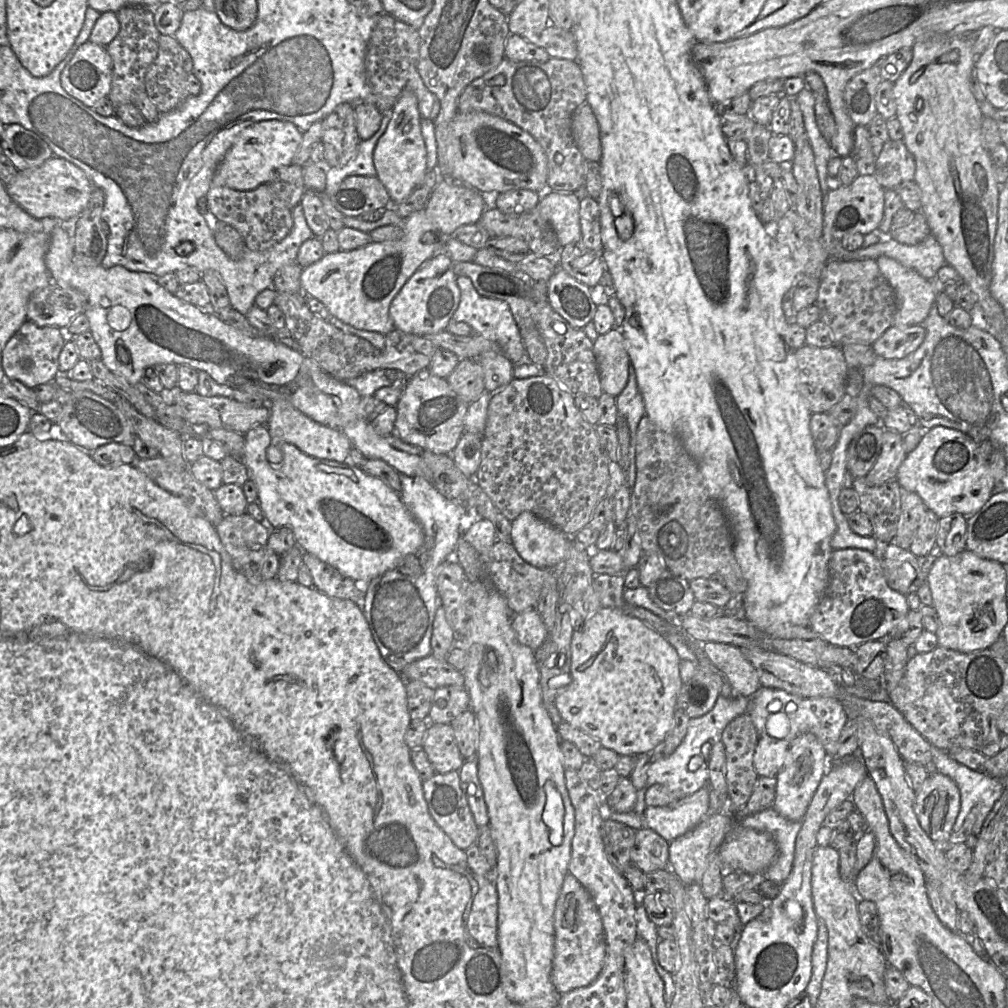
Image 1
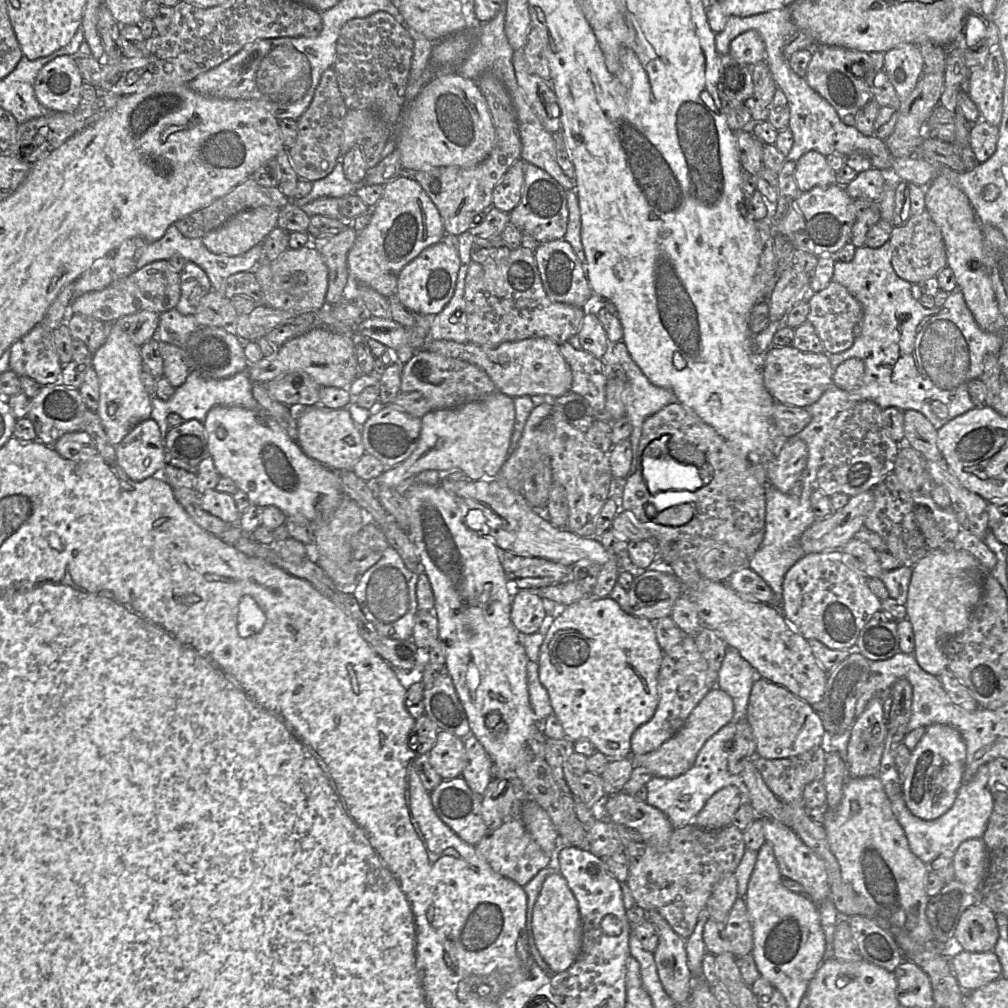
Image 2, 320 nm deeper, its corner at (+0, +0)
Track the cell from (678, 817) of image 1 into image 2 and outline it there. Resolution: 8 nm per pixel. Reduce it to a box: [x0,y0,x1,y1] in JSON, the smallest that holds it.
[716,645,757,725]

